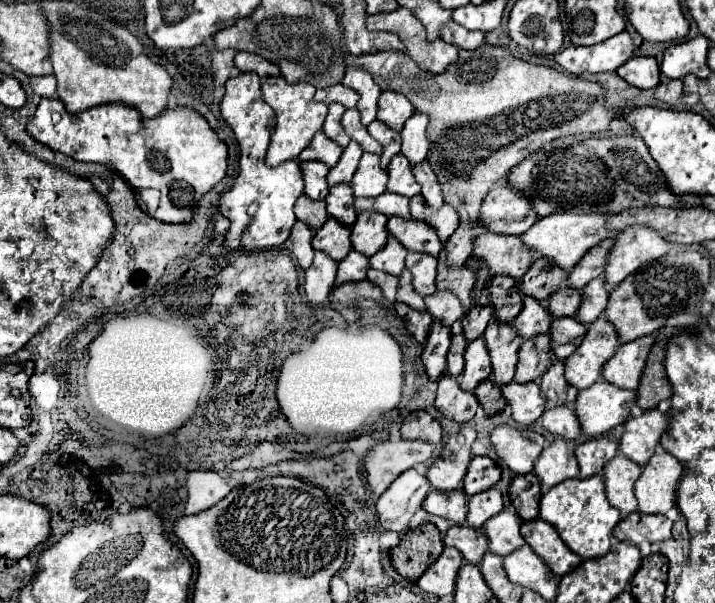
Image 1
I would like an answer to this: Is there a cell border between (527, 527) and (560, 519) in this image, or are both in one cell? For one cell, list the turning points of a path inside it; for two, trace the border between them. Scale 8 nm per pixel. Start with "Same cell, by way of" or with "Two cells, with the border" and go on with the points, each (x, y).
Two cells, with the border (538, 517), (545, 520), (548, 524), (552, 524), (558, 531), (560, 538), (570, 547), (570, 550), (581, 556), (583, 560)

